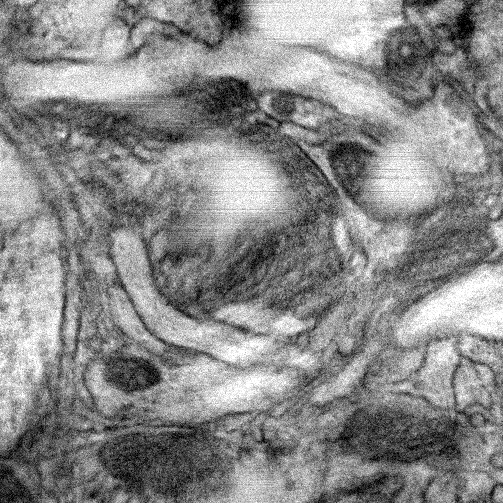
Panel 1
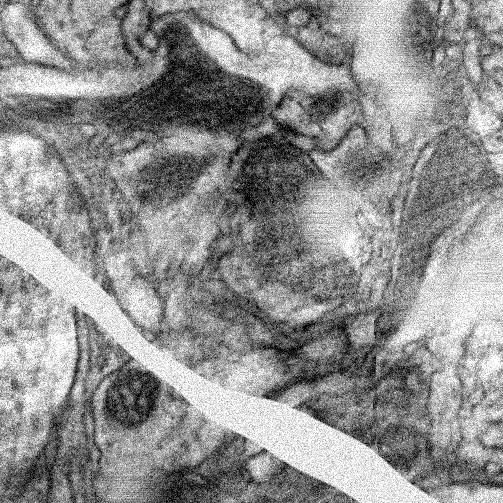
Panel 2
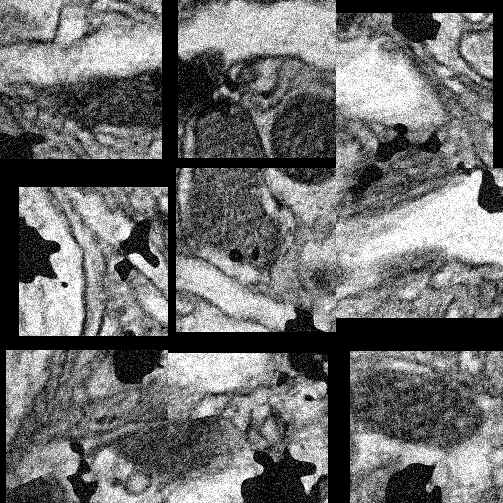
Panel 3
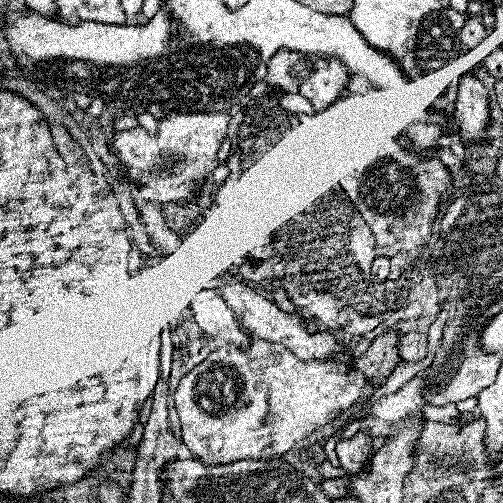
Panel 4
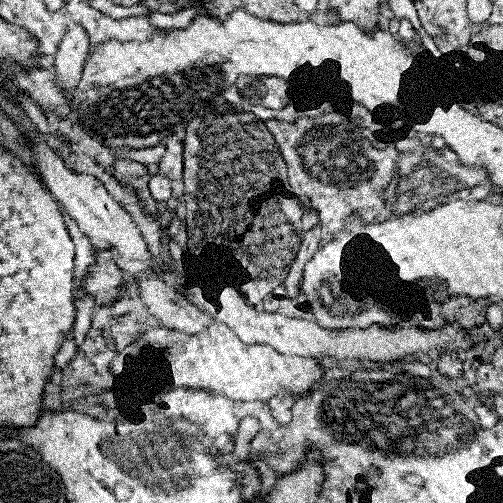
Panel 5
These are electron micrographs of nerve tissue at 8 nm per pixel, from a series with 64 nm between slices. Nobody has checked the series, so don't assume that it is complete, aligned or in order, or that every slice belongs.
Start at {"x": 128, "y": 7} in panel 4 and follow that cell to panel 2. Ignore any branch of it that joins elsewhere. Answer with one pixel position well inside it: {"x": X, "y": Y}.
{"x": 138, "y": 21}

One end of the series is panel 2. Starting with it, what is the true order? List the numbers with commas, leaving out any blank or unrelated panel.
2, 4, 1, 3, 5

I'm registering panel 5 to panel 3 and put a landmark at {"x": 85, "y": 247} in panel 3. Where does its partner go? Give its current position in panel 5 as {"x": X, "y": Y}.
{"x": 78, "y": 242}

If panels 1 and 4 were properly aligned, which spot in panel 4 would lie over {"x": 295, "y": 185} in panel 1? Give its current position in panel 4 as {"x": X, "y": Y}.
{"x": 319, "y": 211}

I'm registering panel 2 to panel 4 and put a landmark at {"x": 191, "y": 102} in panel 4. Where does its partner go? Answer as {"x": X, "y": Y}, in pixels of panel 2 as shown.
{"x": 198, "y": 122}

